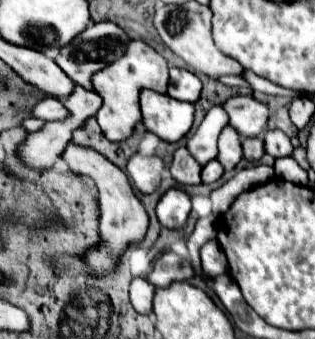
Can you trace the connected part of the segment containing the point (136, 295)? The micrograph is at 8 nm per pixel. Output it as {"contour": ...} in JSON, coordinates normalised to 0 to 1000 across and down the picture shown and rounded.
{"contour":[[[422,817],[416,847],[410,847],[410,870],[416,870],[416,900],[429,906],[435,923],[454,923],[454,929],[479,929],[486,923],[492,847],[467,823]]]}

